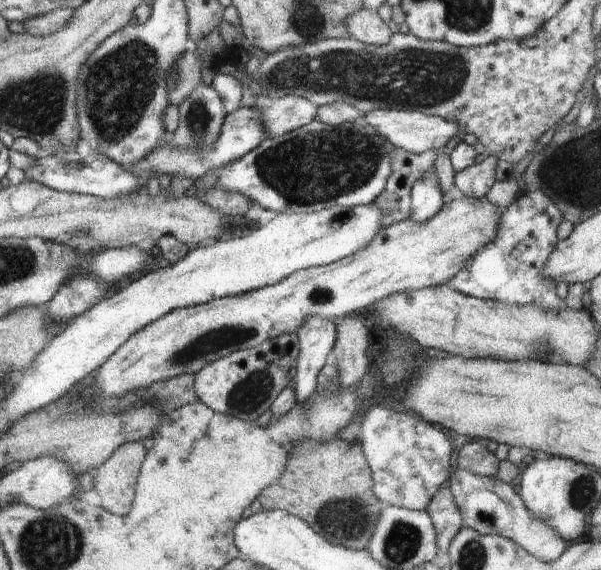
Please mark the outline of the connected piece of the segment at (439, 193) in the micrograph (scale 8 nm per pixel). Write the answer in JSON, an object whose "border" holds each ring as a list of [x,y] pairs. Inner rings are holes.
{"border":[[[431,167],[412,186],[411,215],[407,220],[422,222],[437,215],[445,204],[444,194],[433,167]]]}

